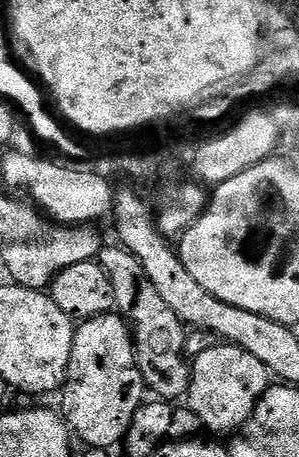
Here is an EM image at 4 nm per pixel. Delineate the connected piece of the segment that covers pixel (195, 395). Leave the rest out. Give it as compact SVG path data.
M217 342L214 348L205 348L197 357L191 360L191 375L189 378L189 391L187 393L187 407L199 419L201 419L202 429L213 432L236 433L249 419L255 410L255 406L261 400L262 394L271 386L270 370L249 353L236 344L228 342Z

